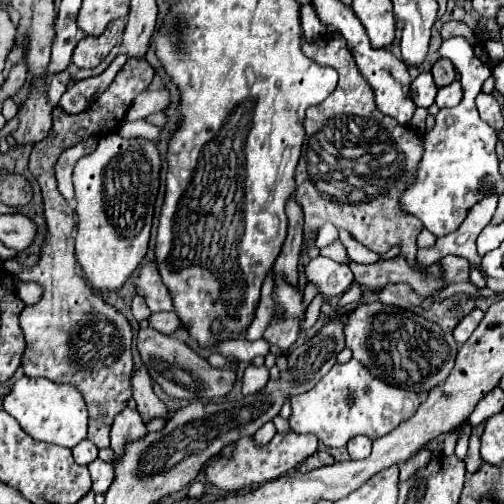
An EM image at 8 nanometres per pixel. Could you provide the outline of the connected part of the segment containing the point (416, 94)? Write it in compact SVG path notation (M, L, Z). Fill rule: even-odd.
M422 71L410 85L410 97L418 107L430 107L434 103L436 91L438 87L432 79L432 73L426 73L426 71Z

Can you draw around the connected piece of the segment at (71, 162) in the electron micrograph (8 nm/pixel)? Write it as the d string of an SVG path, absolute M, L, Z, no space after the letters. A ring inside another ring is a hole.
M90 137L90 139L82 141L82 143L78 143L78 145L74 145L74 147L66 149L66 151L60 155L58 163L56 163L58 189L60 189L60 193L64 195L64 199L66 199L70 205L74 205L72 169L74 169L74 165L76 165L76 161L78 161L80 157L86 157L88 153L92 153L92 151L96 149L96 145L98 145L98 139L96 139L96 137Z

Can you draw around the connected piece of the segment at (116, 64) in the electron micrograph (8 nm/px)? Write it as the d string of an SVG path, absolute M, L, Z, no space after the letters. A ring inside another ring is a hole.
M120 53L100 75L88 77L88 79L80 79L76 81L72 87L66 89L66 93L60 99L60 107L66 113L80 113L84 109L88 109L88 105L92 105L92 101L96 99L96 95L104 93L104 89L114 81L118 69L126 63L126 55Z

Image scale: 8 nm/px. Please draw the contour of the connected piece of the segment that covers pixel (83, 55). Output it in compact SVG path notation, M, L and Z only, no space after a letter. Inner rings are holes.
M112 21L108 23L106 31L102 35L86 35L74 49L72 63L82 69L94 69L98 67L108 53L112 51L114 45L118 45L120 33L124 29L124 21Z

